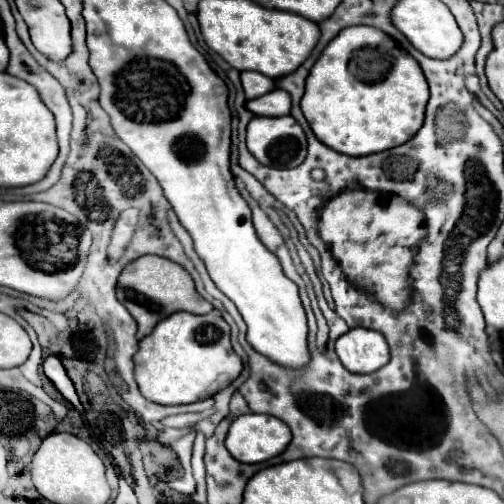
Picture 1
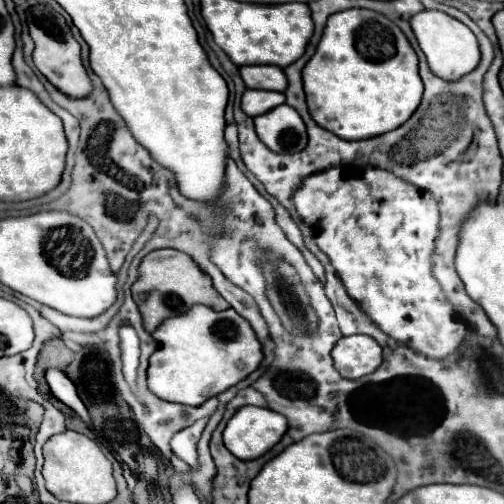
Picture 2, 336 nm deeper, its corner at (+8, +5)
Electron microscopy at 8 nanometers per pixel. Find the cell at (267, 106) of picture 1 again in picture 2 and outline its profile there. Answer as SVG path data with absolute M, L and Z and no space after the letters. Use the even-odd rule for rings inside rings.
M246 89L246 93L242 95L242 111L244 111L248 117L258 117L258 115L268 113L270 109L282 105L284 101L286 101L284 93Z

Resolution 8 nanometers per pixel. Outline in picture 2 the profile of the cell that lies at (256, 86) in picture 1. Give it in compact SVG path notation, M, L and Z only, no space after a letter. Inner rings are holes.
M252 65L240 67L240 75L248 89L268 89L268 91L286 91L288 79L284 69L276 65Z

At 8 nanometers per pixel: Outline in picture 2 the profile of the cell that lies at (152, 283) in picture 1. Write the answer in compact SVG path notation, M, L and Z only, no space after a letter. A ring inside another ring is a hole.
M158 249L158 251L148 253L142 259L140 277L132 285L132 297L134 297L136 305L140 307L144 325L150 333L168 317L182 315L192 305L198 305L198 303L208 305L216 311L224 311L230 307L226 303L226 299L220 297L220 293L212 287L212 279L198 267L198 263L190 255L176 251L176 249ZM148 291L160 291L160 293L148 293Z

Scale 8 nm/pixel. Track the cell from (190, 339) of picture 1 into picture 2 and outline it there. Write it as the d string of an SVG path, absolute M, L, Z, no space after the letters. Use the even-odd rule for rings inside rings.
M196 305L180 317L172 317L160 325L152 337L160 343L150 357L148 387L160 399L198 407L210 397L220 395L238 381L246 379L262 363L262 343L250 323L234 309L214 311Z

